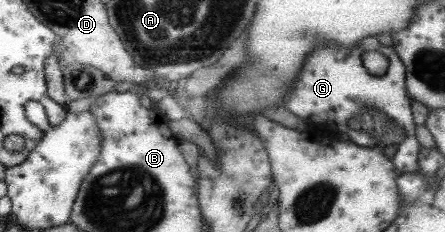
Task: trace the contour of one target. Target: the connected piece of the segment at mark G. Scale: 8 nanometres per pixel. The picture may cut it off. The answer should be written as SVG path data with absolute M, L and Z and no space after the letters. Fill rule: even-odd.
M365 37L363 39L363 43L357 43L357 47L355 49L335 49L333 45L327 45L325 49L315 49L309 57L307 57L307 61L305 61L305 65L303 65L303 69L301 69L301 75L299 75L299 79L297 81L293 81L293 85L291 85L291 89L289 89L285 95L283 95L283 106L297 115L297 117L301 117L307 121L310 126L313 125L324 125L329 129L329 125L337 125L337 131L341 131L341 133L347 133L349 137L351 137L350 141L353 143L371 148L376 146L379 141L377 138L373 139L373 137L369 137L367 133L361 133L361 131L353 131L349 125L347 125L347 121L355 115L355 113L359 113L361 109L365 109L365 107L375 107L375 109L367 109L369 111L369 115L385 115L385 129L391 129L391 127L387 127L387 119L391 119L391 121L395 121L395 125L399 126L402 132L405 132L405 137L401 136L401 141L397 143L393 150L391 150L391 161L394 162L395 167L401 173L413 173L419 172L419 163L421 161L421 147L419 147L419 141L417 141L417 137L415 137L415 123L413 123L413 111L411 111L411 101L409 101L409 97L407 97L407 92L405 91L405 63L402 61L402 58L398 56L397 51L391 47L387 47L381 44L381 41L377 39L377 37ZM365 51L377 51L377 53L381 53L387 57L389 61L389 71L383 75L383 77L373 77L373 75L369 75L367 73L367 69L363 67L363 61L361 61L361 57L363 57L363 53Z

